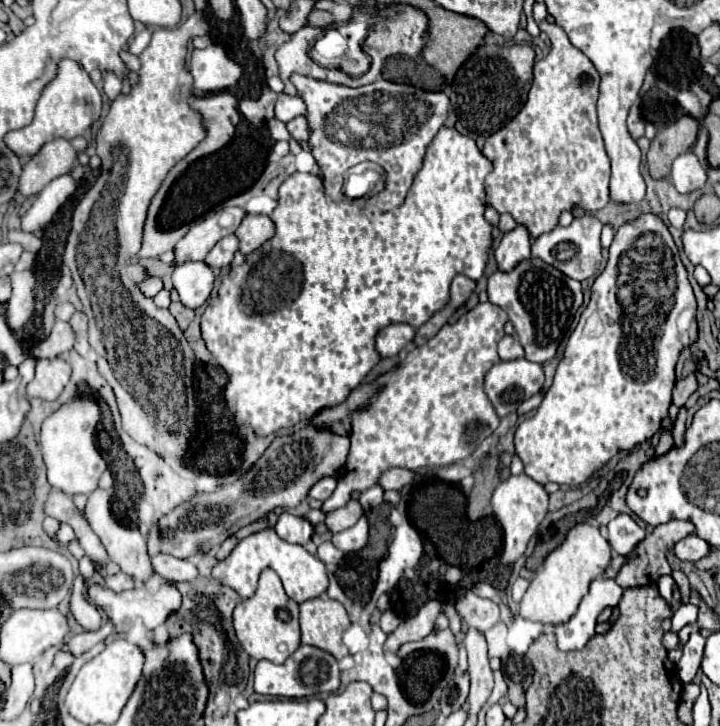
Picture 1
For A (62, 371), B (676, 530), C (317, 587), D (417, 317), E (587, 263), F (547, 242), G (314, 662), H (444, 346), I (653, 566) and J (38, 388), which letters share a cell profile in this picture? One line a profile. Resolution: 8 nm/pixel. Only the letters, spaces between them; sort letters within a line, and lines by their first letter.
A J
B I
C
D
E F
G
H

